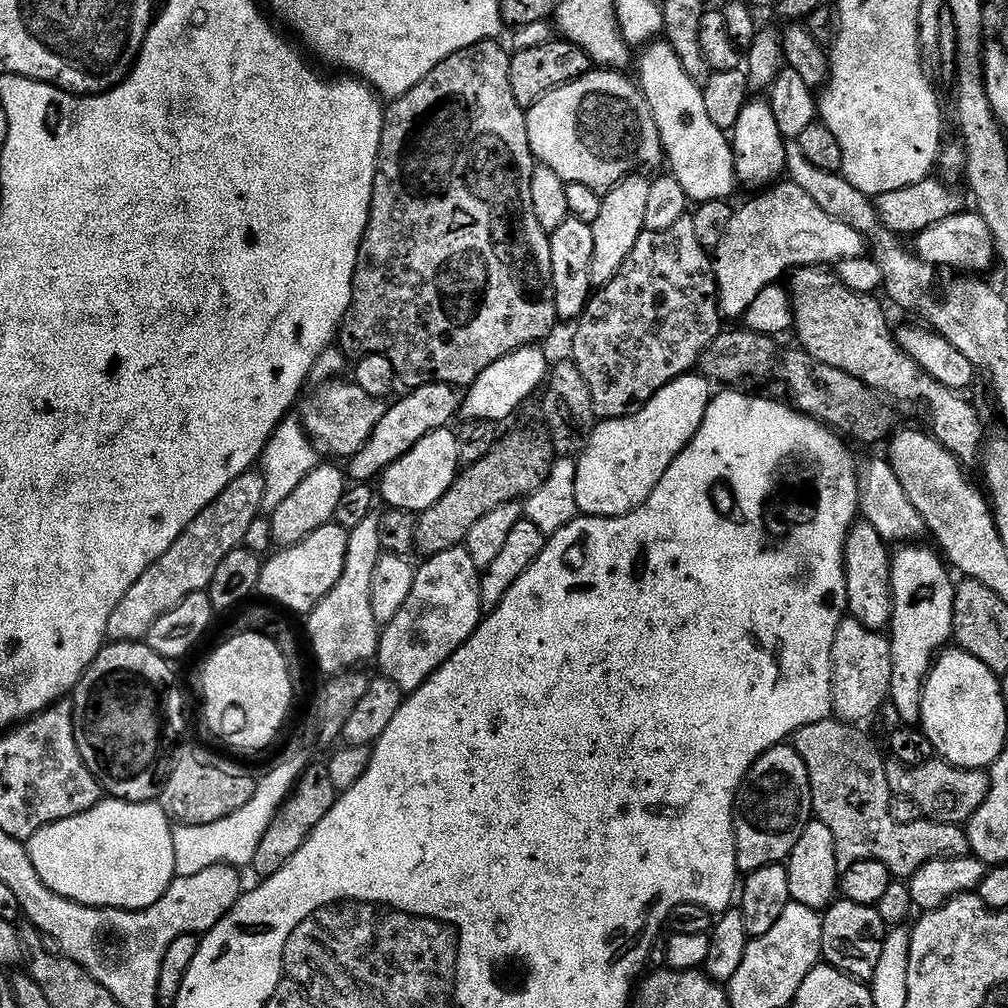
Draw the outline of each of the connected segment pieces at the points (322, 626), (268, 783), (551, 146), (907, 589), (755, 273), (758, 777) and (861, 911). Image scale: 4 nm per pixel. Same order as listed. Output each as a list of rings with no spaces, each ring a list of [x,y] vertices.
[[[373,510],[370,518],[365,518],[358,526],[350,529],[348,534],[348,545],[346,546],[346,566],[342,570],[342,578],[338,578],[338,586],[326,594],[318,602],[318,606],[307,613],[308,640],[312,643],[312,656],[316,664],[325,673],[325,677],[339,676],[345,672],[351,672],[364,666],[364,663],[375,661],[376,651],[380,645],[381,625],[374,618],[374,610],[370,606],[370,585],[374,579],[374,569],[382,555],[382,540],[378,535],[381,513]]]
[[[303,747],[290,753],[281,764],[274,765],[264,777],[261,775],[254,790],[254,798],[250,798],[242,810],[234,810],[230,818],[218,818],[218,822],[209,824],[176,824],[173,827],[174,870],[177,876],[199,874],[219,864],[231,864],[237,870],[247,869],[251,865],[266,830],[270,830],[277,812],[291,796],[304,769],[313,763],[313,749]]]
[[[593,70],[587,72],[582,78],[570,82],[550,94],[546,94],[537,104],[527,109],[528,137],[530,138],[533,156],[536,157],[543,167],[554,170],[554,174],[558,174],[558,178],[562,178],[565,184],[581,184],[582,186],[590,186],[597,190],[607,190],[623,183],[628,176],[644,170],[644,167],[656,168],[659,164],[663,165],[665,163],[666,157],[664,155],[664,147],[662,146],[662,138],[658,134],[658,122],[654,122],[654,114],[646,102],[644,93],[640,90],[639,83],[635,79],[627,80],[624,75],[625,73],[620,70]]]
[[[920,546],[901,547],[892,558],[894,610],[890,625],[892,673],[888,695],[891,707],[896,707],[897,714],[904,719],[901,721],[908,726],[919,725],[924,683],[945,647],[943,644],[953,639],[956,597],[953,573],[942,559],[941,553],[931,547],[916,547]]]
[[[780,182],[775,186],[753,195],[749,204],[737,207],[730,220],[730,231],[726,234],[722,246],[714,253],[716,286],[721,313],[732,320],[739,321],[748,313],[748,307],[755,302],[762,290],[773,287],[780,279],[787,277],[797,268],[815,268],[817,266],[838,266],[843,260],[865,255],[866,238],[858,230],[838,222],[806,194],[806,190],[791,182]]]
[[[783,743],[762,754],[749,770],[732,807],[737,869],[747,874],[771,864],[784,864],[813,818],[810,774],[795,747]]]
[[[837,899],[823,913],[822,946],[820,955],[823,963],[837,968],[842,974],[853,976],[855,980],[870,982],[875,978],[878,960],[882,956],[886,925],[876,906],[862,906],[858,902]]]

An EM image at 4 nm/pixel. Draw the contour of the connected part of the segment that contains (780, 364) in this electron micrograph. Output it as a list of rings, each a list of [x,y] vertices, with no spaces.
[[[721,331],[705,350],[702,372],[709,380],[717,385],[724,384],[720,386],[744,386],[740,384],[764,384],[767,380],[781,380],[792,395],[791,403],[799,411],[823,422],[837,433],[849,432],[864,444],[876,444],[884,439],[887,441],[893,435],[893,405],[881,393],[846,374],[846,370],[834,370],[834,366],[818,362],[799,346],[780,349],[779,339],[757,332],[739,331]]]

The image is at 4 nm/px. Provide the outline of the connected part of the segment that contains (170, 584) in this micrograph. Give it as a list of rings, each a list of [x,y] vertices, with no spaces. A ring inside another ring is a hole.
[[[249,470],[234,478],[234,482],[230,482],[230,486],[226,486],[226,490],[222,490],[222,494],[218,494],[218,498],[182,530],[174,546],[170,546],[170,550],[166,550],[166,554],[154,561],[142,578],[126,590],[126,598],[122,598],[122,602],[114,606],[114,614],[110,614],[108,640],[118,644],[143,641],[162,614],[170,614],[170,610],[190,598],[190,594],[207,592],[218,566],[222,566],[222,558],[243,545],[246,529],[261,515],[263,502],[261,475]]]

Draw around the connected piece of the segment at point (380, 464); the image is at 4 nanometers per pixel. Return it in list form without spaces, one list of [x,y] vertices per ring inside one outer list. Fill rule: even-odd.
[[[427,384],[411,389],[407,394],[409,396],[402,397],[393,408],[387,409],[380,427],[376,429],[368,445],[347,461],[346,476],[349,481],[357,484],[375,481],[391,464],[398,462],[402,454],[414,450],[414,446],[418,446],[418,442],[422,442],[426,434],[434,434],[434,430],[449,427],[456,412],[458,416],[462,408],[461,393],[450,384]]]

